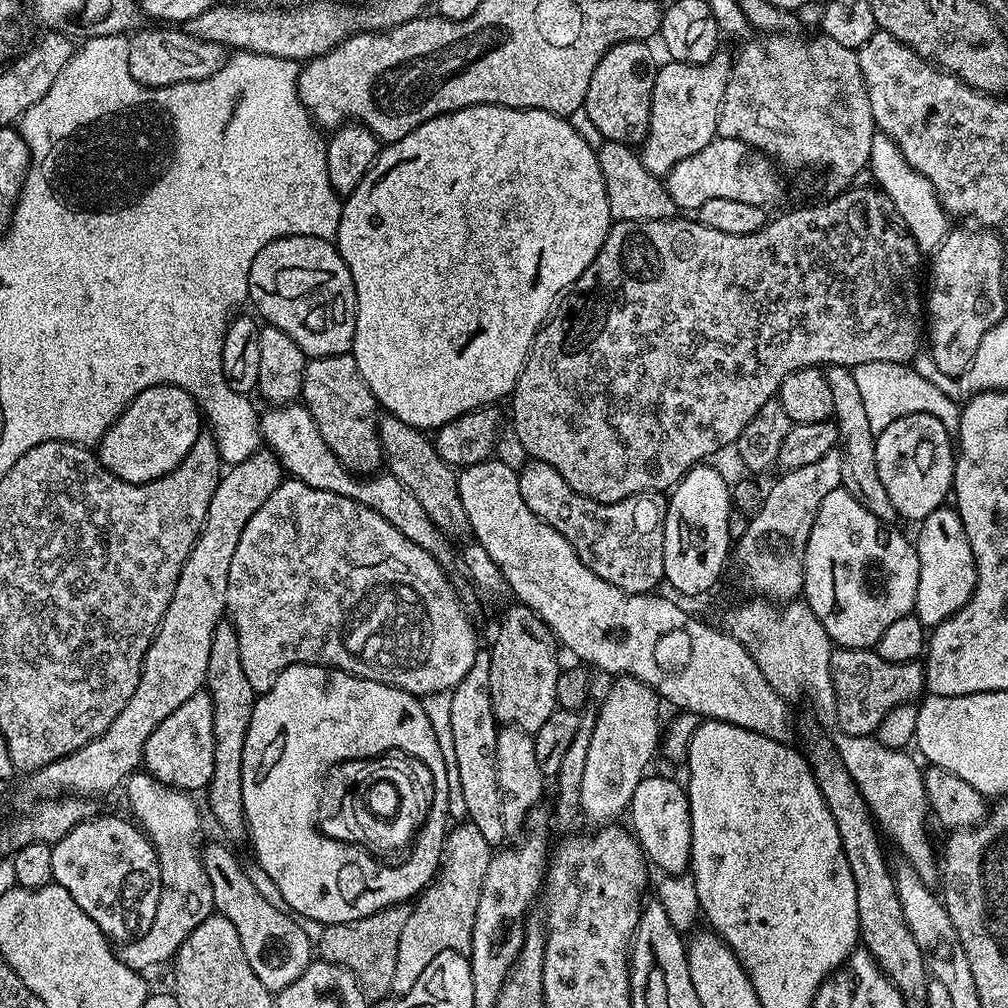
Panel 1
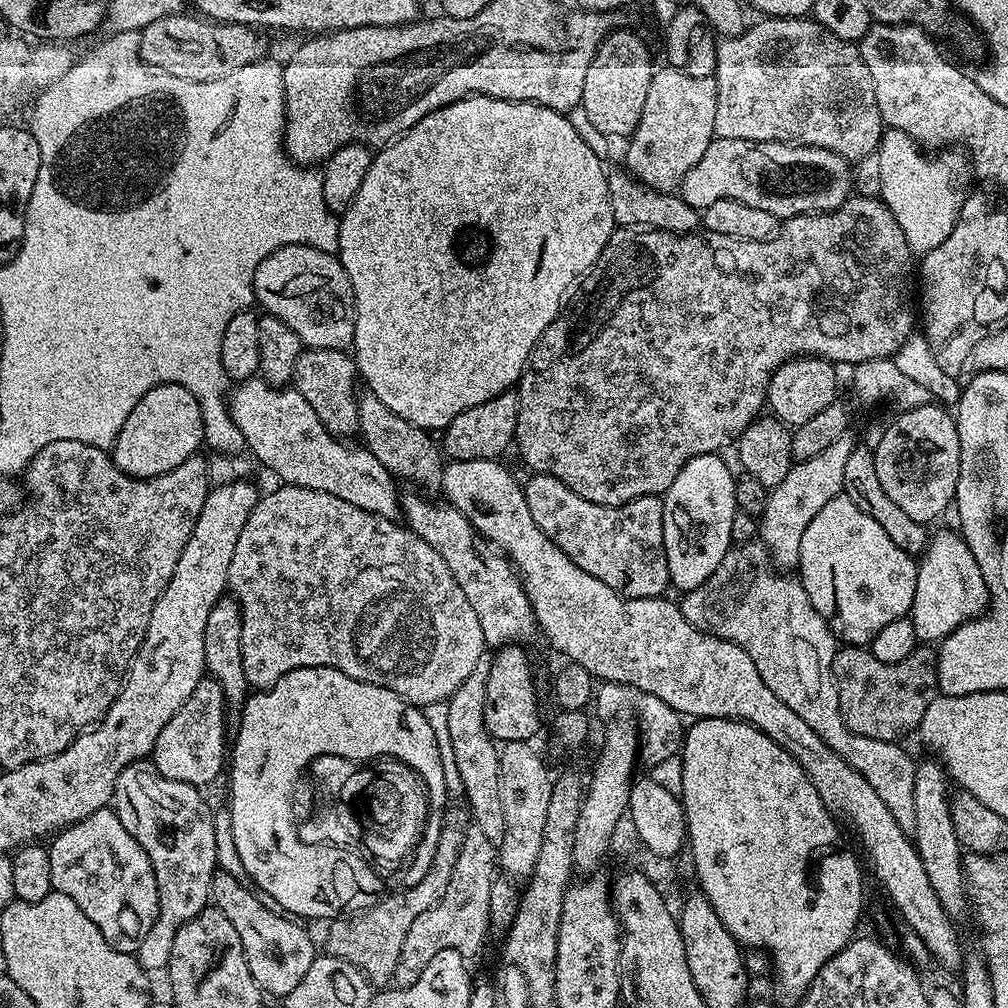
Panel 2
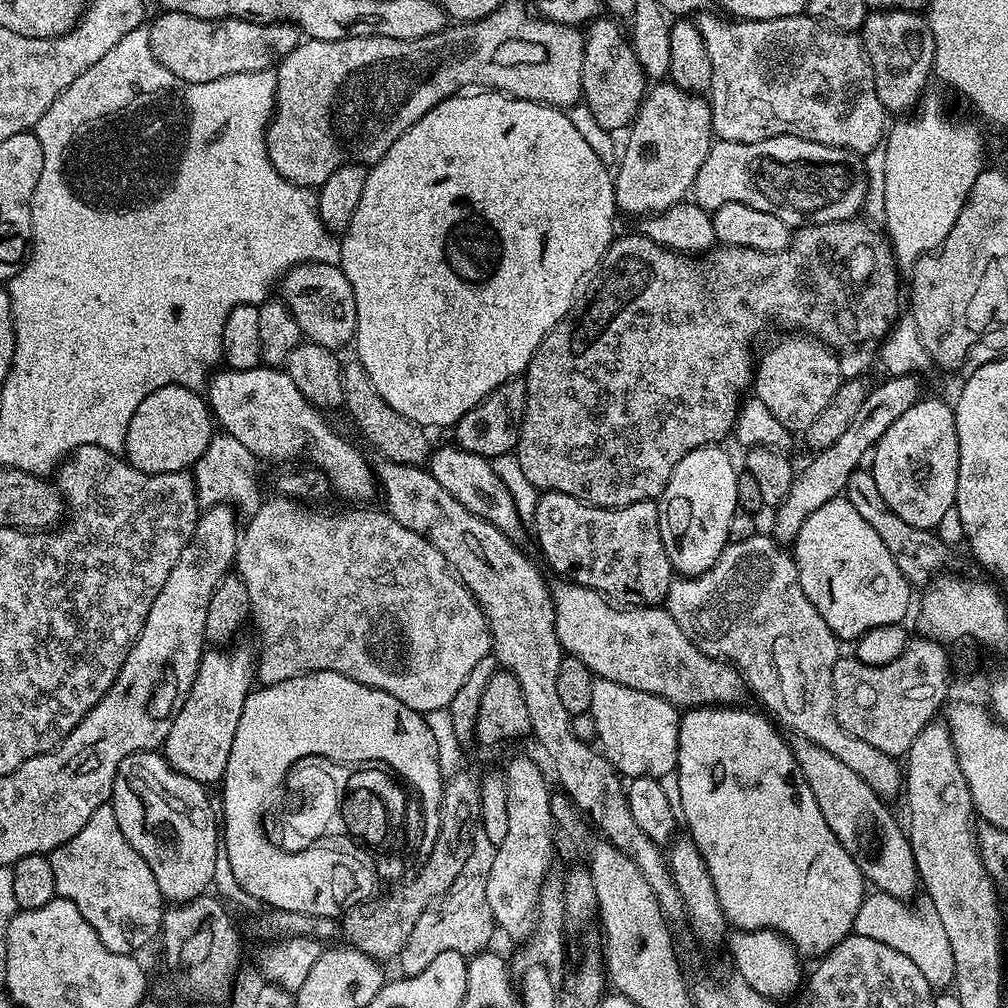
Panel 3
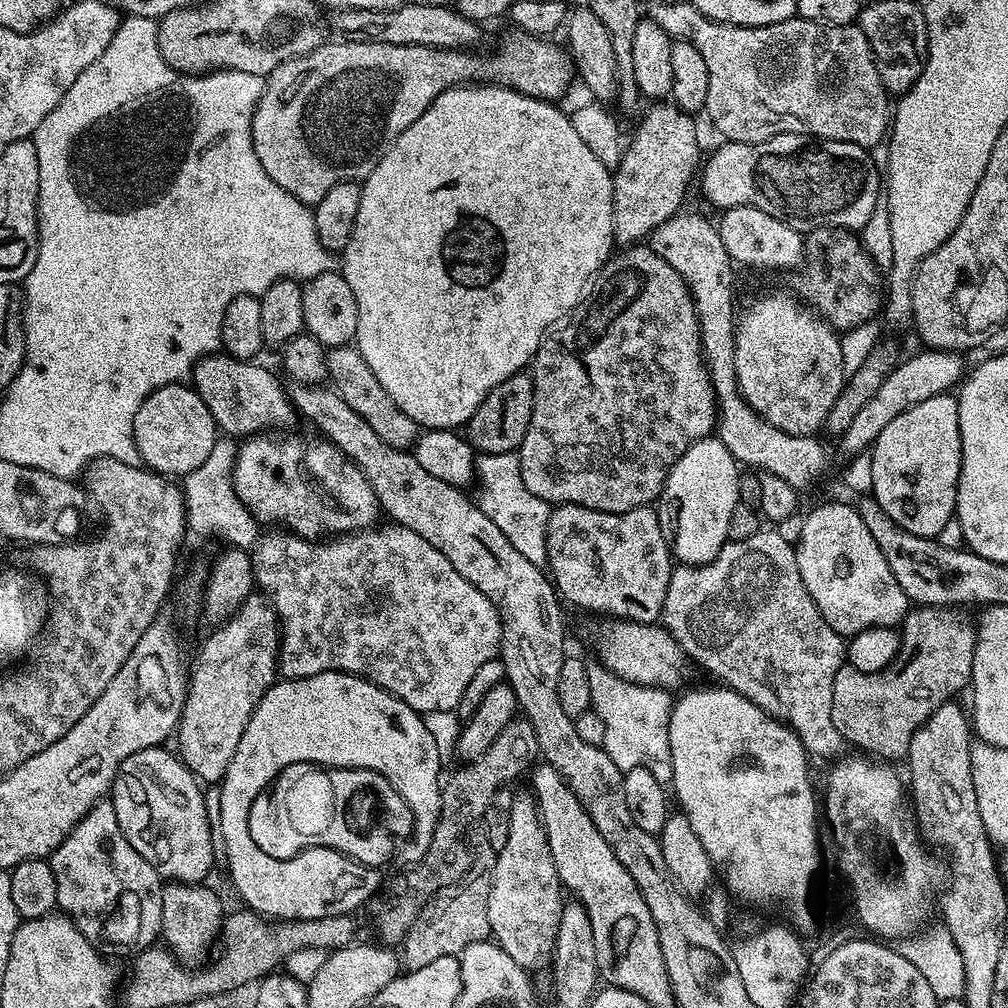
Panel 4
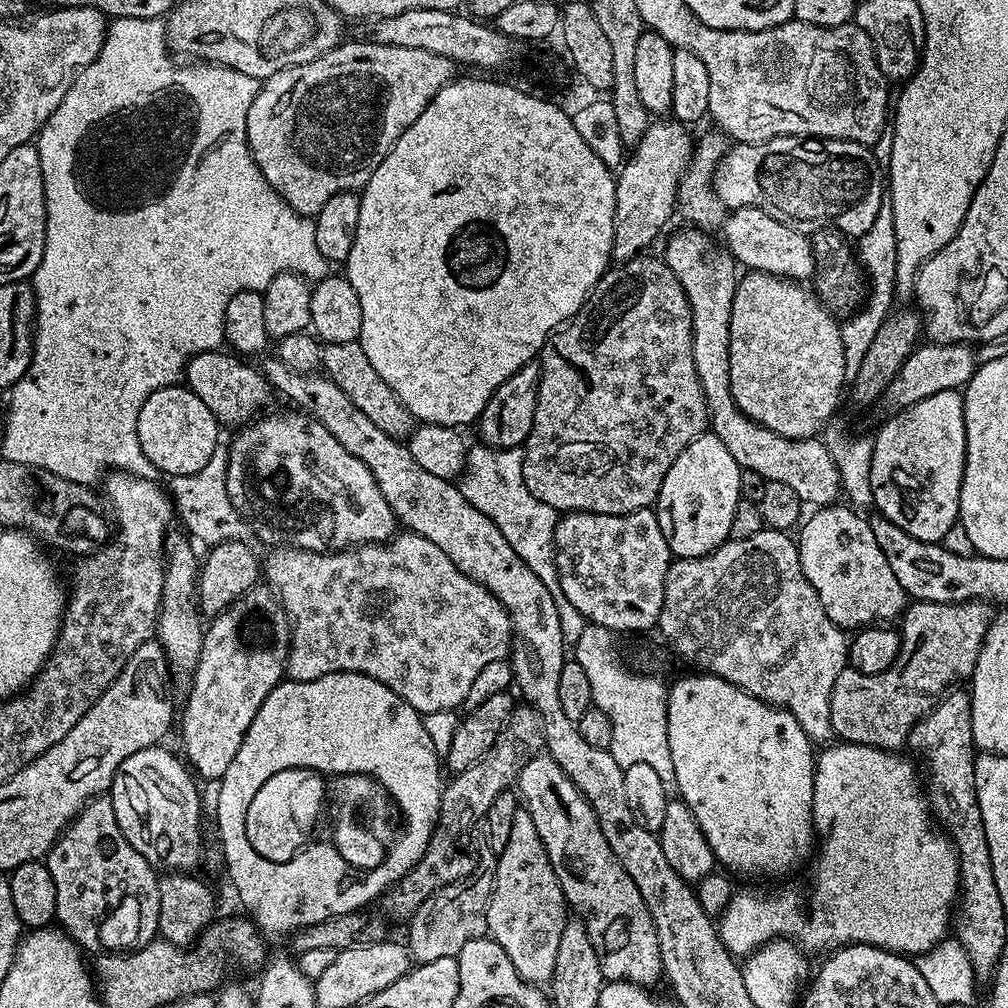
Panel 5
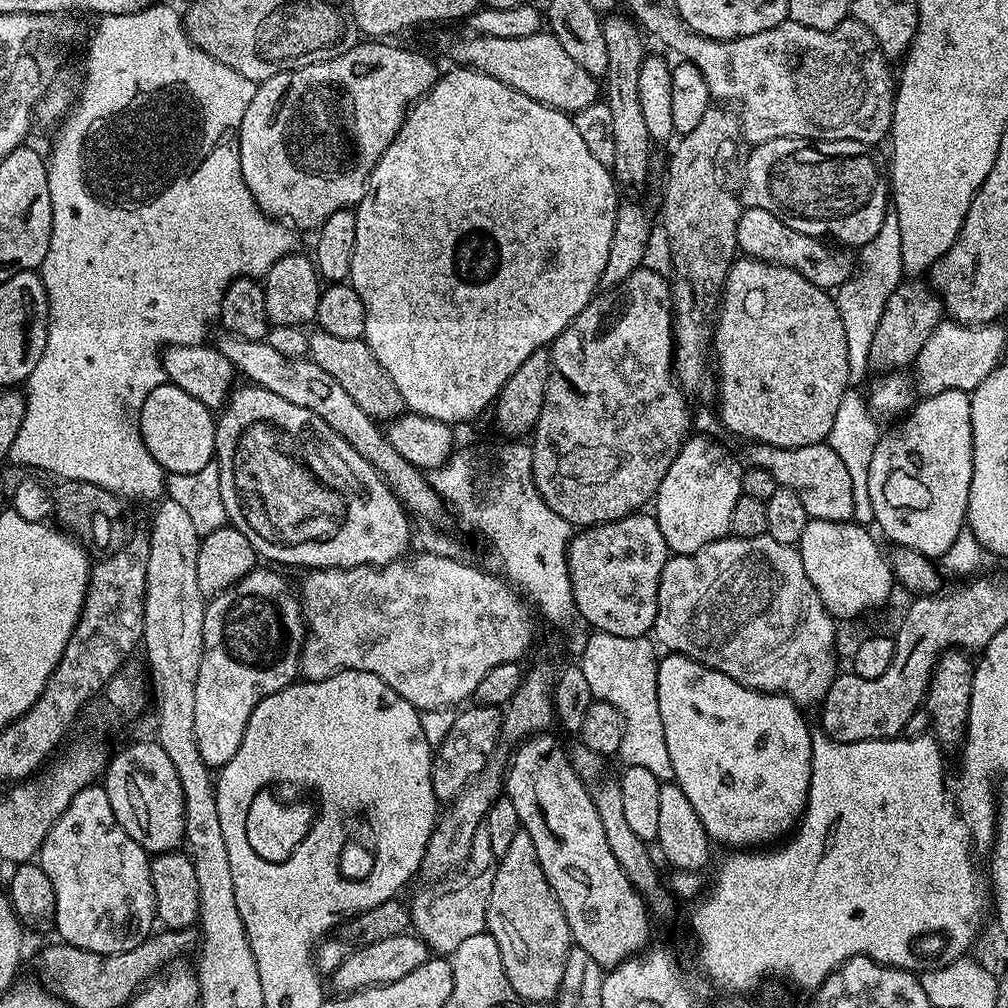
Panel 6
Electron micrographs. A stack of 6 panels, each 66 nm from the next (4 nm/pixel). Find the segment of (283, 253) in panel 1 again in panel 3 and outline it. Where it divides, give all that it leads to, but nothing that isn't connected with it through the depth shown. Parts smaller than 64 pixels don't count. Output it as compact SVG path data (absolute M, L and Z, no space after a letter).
M297 264L285 272L278 284L278 292L288 309L294 314L301 333L311 343L321 344L333 350L340 350L343 344L351 345L356 334L356 307L354 290L341 268L334 264Z

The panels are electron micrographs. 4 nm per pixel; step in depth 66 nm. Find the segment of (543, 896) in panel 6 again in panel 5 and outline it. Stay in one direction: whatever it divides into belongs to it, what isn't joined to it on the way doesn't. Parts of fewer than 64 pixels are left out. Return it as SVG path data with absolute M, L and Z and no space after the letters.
M518 810L514 814L514 827L510 829L510 839L496 857L496 870L492 873L492 893L488 899L487 935L506 950L506 958L514 962L514 970L533 986L544 986L551 981L554 966L558 958L558 942L562 939L562 930L570 918L570 909L564 899L564 891L550 866L542 838L538 838L538 826L530 818L527 810Z

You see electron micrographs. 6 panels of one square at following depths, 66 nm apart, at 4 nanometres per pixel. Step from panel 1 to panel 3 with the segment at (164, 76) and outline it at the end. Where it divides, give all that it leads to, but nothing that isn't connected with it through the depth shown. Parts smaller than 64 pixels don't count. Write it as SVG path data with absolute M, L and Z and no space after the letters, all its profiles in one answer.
M160 12L153 22L152 29L146 35L146 43L154 54L154 58L170 74L182 78L191 84L198 82L214 82L218 78L226 78L230 74L243 72L267 72L273 66L279 65L284 57L302 42L302 33L295 24L259 24L256 20L203 20L190 18L190 14L177 12Z

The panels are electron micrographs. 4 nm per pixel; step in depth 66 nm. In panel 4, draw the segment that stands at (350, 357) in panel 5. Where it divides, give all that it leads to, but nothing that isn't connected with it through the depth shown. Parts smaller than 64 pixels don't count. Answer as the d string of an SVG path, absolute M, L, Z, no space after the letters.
M354 346L328 348L326 359L334 390L344 399L346 406L350 406L350 410L362 414L362 418L370 422L370 430L374 430L374 434L378 434L382 442L401 450L415 445L418 439L418 425L414 418L403 412L394 402L394 398L390 398L390 394L386 394L386 386L382 386L382 382L374 378L374 370L370 370L366 358L362 358L357 348Z

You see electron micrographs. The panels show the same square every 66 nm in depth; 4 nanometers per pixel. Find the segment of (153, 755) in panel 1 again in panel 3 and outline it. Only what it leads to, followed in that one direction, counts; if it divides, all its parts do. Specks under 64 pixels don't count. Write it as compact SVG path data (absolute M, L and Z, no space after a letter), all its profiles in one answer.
M236 647L205 651L186 702L178 710L162 745L162 755L174 771L205 786L212 786L215 780L223 781L230 746L234 746L234 730L238 730L242 706L254 688L253 653Z

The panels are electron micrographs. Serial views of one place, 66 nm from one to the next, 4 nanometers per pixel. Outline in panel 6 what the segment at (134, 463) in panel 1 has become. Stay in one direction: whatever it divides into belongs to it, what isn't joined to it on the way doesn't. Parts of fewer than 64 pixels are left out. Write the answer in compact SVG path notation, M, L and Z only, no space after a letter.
M165 382L150 390L138 419L138 435L144 440L144 449L160 463L165 473L194 474L214 460L216 420L213 409L186 394L177 384Z

